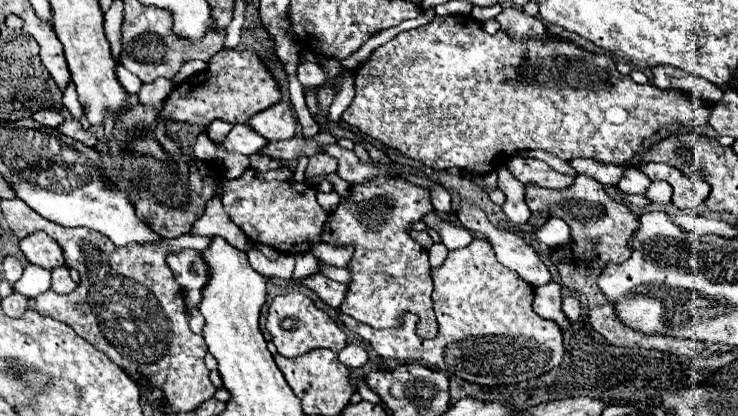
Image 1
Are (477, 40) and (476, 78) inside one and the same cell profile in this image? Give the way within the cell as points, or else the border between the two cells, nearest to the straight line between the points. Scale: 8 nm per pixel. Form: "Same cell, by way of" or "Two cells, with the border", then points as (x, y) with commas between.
Same cell, by way of (478, 59)

